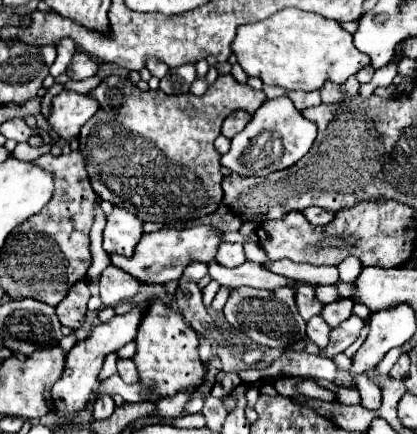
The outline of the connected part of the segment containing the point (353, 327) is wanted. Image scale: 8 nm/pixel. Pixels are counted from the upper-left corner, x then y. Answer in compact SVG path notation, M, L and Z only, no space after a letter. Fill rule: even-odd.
M352 315L352 317L346 319L342 325L338 325L338 327L330 333L330 337L332 337L330 347L326 347L326 349L322 351L324 357L334 357L334 355L342 353L346 347L350 347L350 345L356 341L356 337L360 335L360 331L362 331L364 325L366 325L366 321L360 319L360 317L356 317L356 315Z

